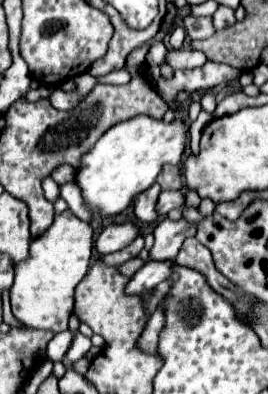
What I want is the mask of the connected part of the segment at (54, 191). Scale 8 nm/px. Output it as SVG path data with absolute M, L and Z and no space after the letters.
M51 176L46 177L42 181L42 188L45 197L52 203L60 196L59 185L52 179Z

